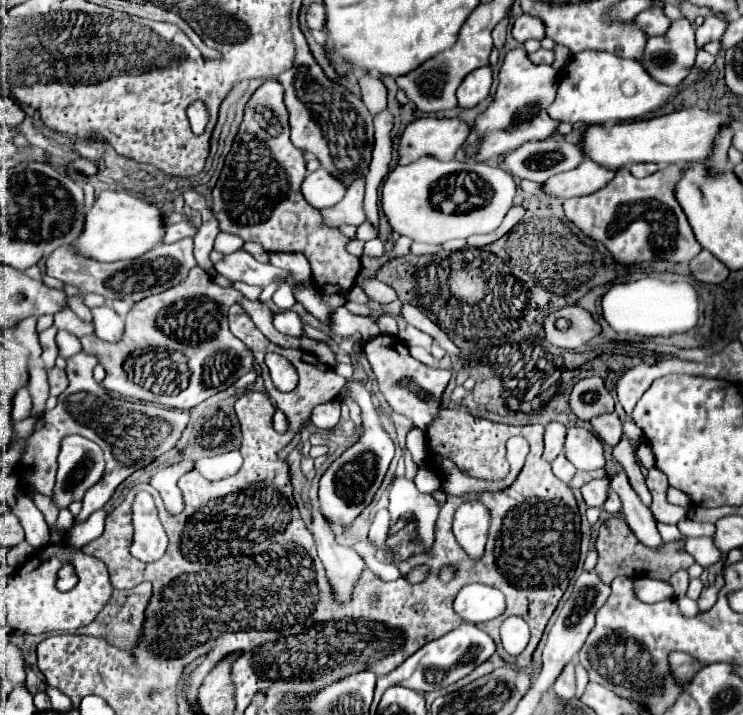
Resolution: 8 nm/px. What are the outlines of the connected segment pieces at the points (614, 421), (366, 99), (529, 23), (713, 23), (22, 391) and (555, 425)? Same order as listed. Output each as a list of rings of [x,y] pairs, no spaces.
[[[603,414],[603,416],[597,416],[591,420],[591,426],[593,426],[593,432],[609,446],[615,446],[621,436],[623,436],[623,430],[621,430],[621,420],[619,416],[615,414]]]
[[[361,76],[359,86],[361,86],[361,100],[371,114],[377,114],[387,108],[387,88],[377,76]]]
[[[523,14],[519,20],[515,20],[515,26],[511,30],[513,38],[517,42],[525,42],[529,38],[535,38],[535,40],[543,40],[545,34],[543,34],[543,22],[535,16],[529,16],[529,14]]]
[[[709,14],[705,18],[705,22],[697,28],[697,46],[701,48],[703,44],[707,42],[713,42],[713,40],[719,40],[727,30],[727,20],[723,16],[715,16],[715,14]]]
[[[21,386],[15,392],[15,402],[13,402],[13,422],[27,418],[31,412],[31,394],[27,390],[27,386]]]
[[[549,422],[545,426],[545,452],[543,458],[547,462],[553,462],[561,452],[563,452],[563,442],[565,442],[565,426],[559,422]]]

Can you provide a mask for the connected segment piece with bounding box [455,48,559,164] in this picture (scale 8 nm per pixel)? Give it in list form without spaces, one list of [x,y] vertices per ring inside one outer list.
[[[515,48],[507,52],[505,62],[499,72],[499,86],[493,98],[493,104],[477,118],[469,138],[457,150],[457,162],[485,162],[519,148],[529,140],[545,140],[557,130],[557,122],[549,118],[547,108],[555,98],[559,74],[551,66],[537,66],[529,62],[525,48]]]

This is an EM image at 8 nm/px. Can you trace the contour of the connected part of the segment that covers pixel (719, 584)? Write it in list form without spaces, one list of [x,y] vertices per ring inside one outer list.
[[[723,570],[722,572],[716,577],[716,581],[714,585],[709,587],[705,587],[700,597],[697,600],[698,606],[700,611],[707,611],[709,610],[717,601],[719,590],[723,587],[724,578],[723,578]]]

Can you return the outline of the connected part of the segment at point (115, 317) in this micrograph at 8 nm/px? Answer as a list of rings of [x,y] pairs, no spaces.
[[[107,304],[91,308],[91,312],[93,312],[95,336],[105,342],[119,342],[123,336],[123,330],[125,330],[123,318]]]

